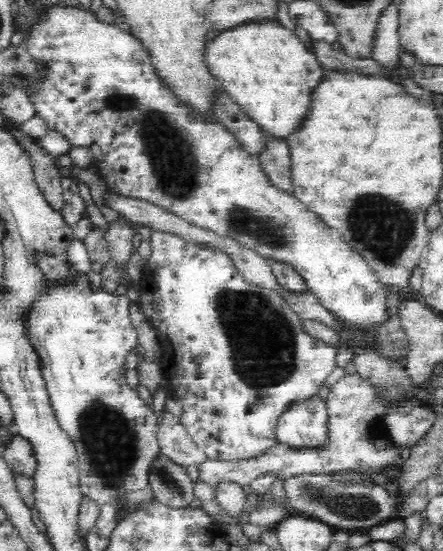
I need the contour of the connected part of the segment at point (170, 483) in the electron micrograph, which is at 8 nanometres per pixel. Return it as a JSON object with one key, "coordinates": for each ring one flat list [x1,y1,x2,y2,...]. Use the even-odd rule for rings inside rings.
{"coordinates":[[162,454,152,461,148,471,148,482,153,498,174,508,186,508,195,498,194,485,185,467,172,462]]}

